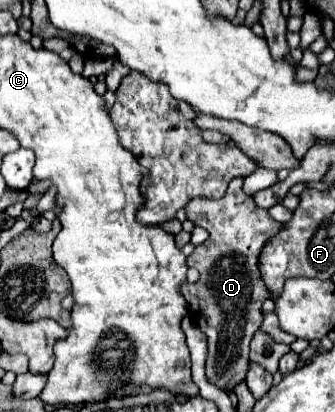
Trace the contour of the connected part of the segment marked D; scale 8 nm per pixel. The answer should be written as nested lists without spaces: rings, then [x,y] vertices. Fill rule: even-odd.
[[[232,179],[222,199],[192,199],[186,207],[186,219],[204,227],[208,239],[188,255],[188,267],[196,267],[200,279],[196,283],[182,283],[180,293],[188,303],[190,317],[196,319],[208,337],[206,379],[230,393],[236,383],[246,379],[250,341],[262,325],[262,303],[272,297],[260,277],[258,257],[264,243],[280,231],[282,223],[256,207],[252,197],[242,191],[242,179]]]

